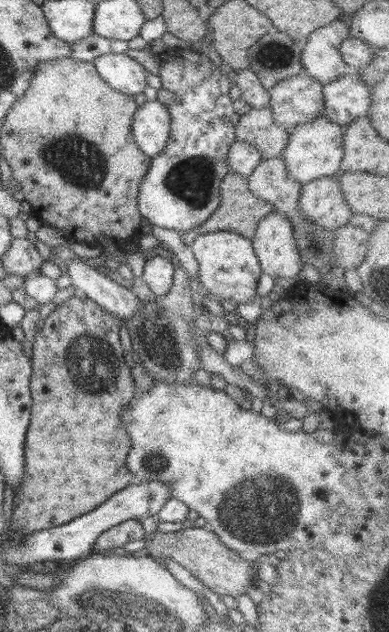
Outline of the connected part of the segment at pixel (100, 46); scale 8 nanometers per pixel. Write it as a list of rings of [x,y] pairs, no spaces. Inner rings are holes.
[[[93,32],[72,43],[72,58],[93,63],[102,54],[126,53],[128,49],[128,41],[104,38]]]

